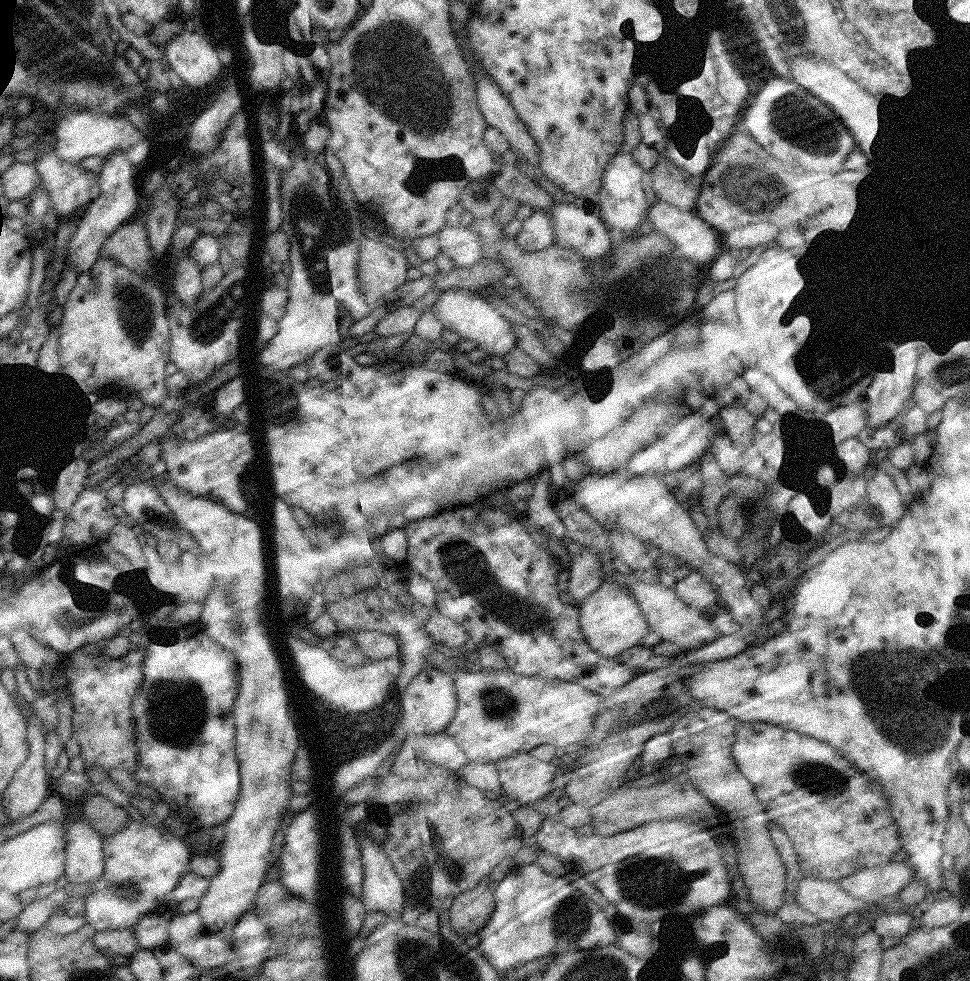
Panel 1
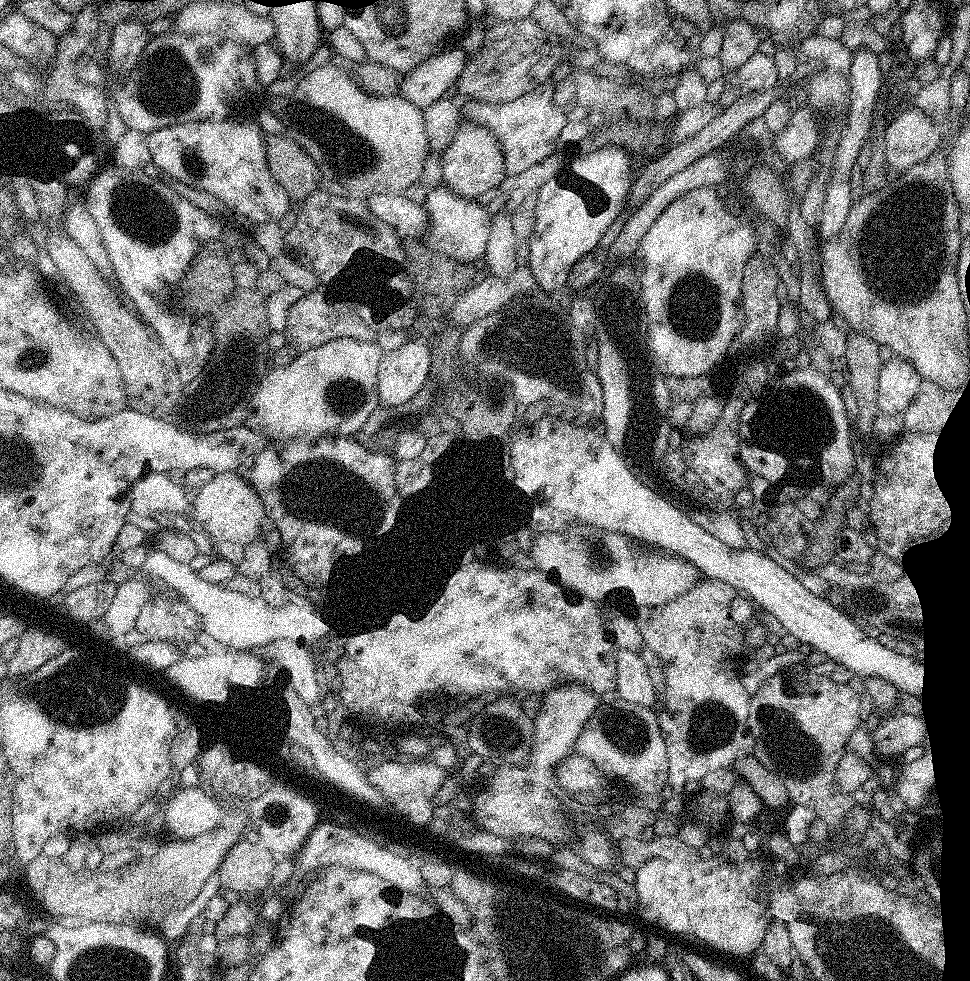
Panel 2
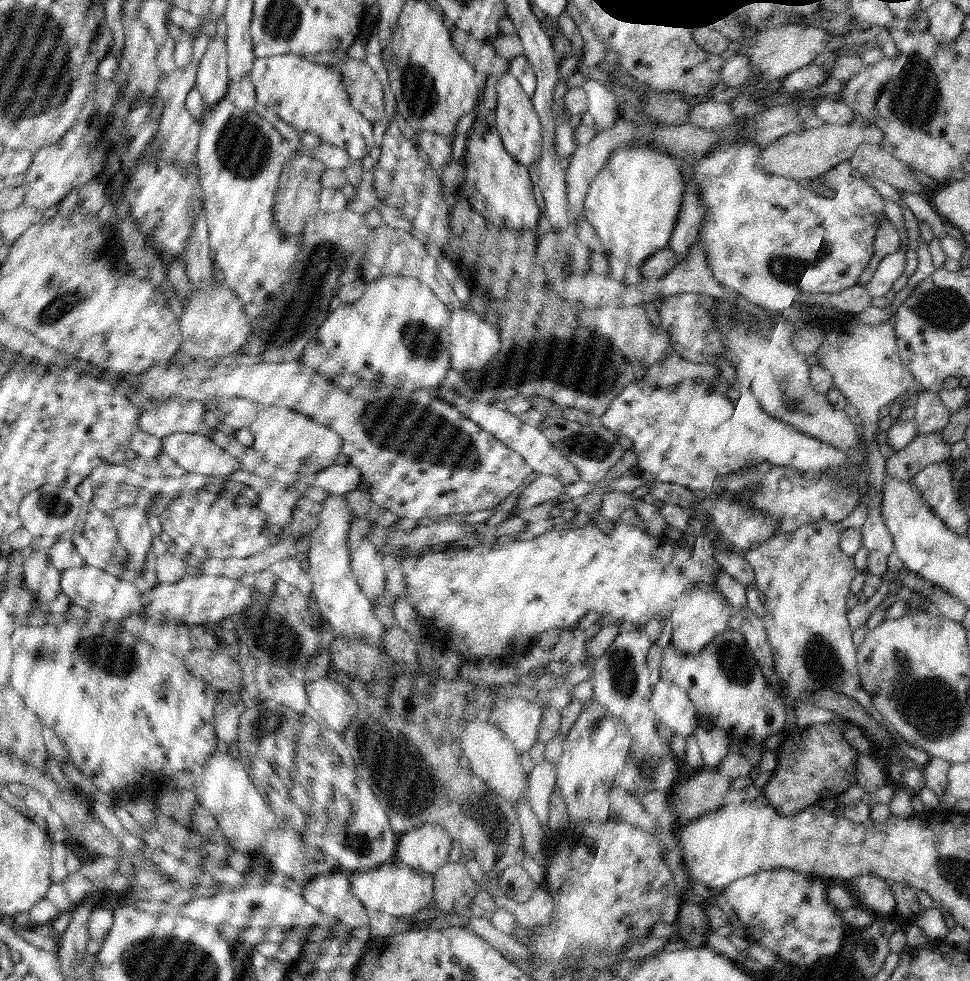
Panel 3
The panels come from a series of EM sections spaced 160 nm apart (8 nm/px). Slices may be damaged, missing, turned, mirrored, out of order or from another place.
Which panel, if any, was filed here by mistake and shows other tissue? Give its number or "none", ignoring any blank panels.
none

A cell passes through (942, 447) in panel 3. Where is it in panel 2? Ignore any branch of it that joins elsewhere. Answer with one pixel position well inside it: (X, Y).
(910, 611)

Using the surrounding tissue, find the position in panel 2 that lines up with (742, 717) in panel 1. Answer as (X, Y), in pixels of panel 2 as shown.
(120, 411)

